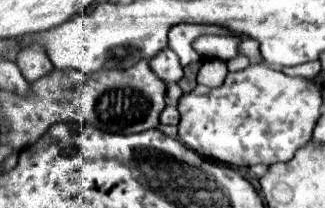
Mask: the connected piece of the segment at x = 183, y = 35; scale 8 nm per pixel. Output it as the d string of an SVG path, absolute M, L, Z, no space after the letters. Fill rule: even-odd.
M182 23L182 25L172 27L172 33L168 33L168 37L170 37L170 49L180 57L182 65L188 65L188 63L200 59L192 51L190 45L192 45L192 39L196 39L196 35L202 35L202 33L224 33L224 31L220 31L218 27L198 27L198 25Z

